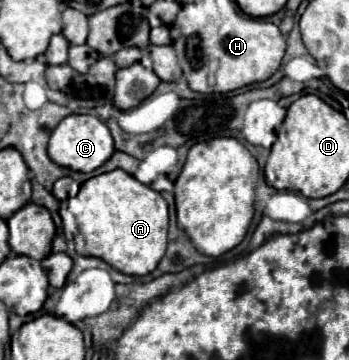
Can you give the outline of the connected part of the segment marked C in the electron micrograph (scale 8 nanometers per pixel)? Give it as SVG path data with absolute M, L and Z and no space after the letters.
M71 114L63 118L53 130L49 140L49 158L53 158L53 162L57 162L59 166L65 166L77 172L97 170L101 164L105 164L111 158L113 152L115 152L113 138L107 124L91 114Z

